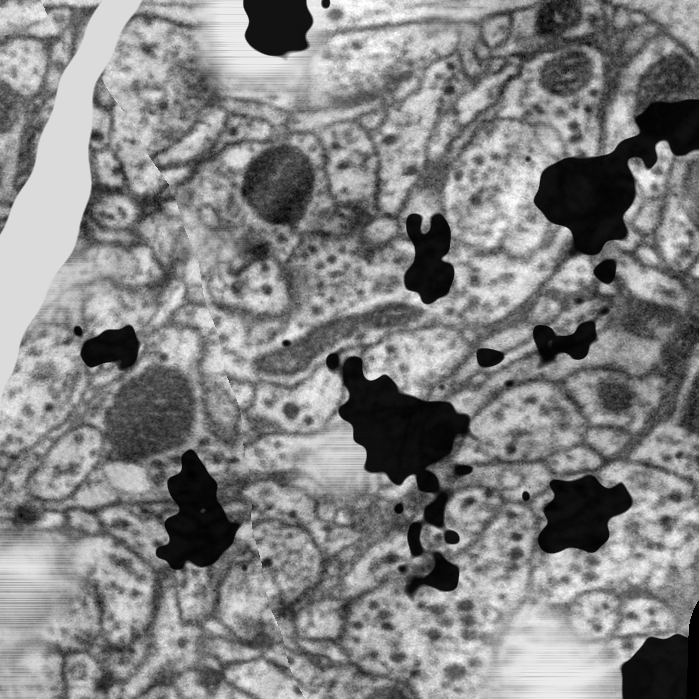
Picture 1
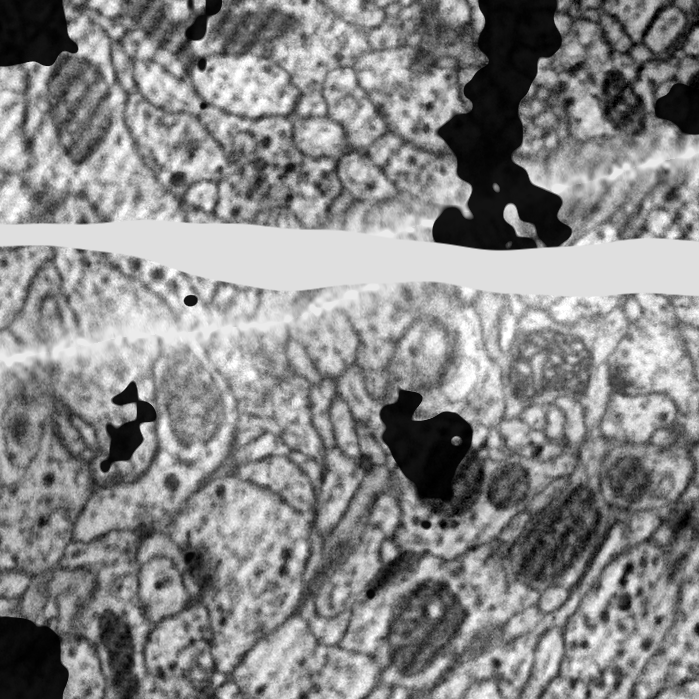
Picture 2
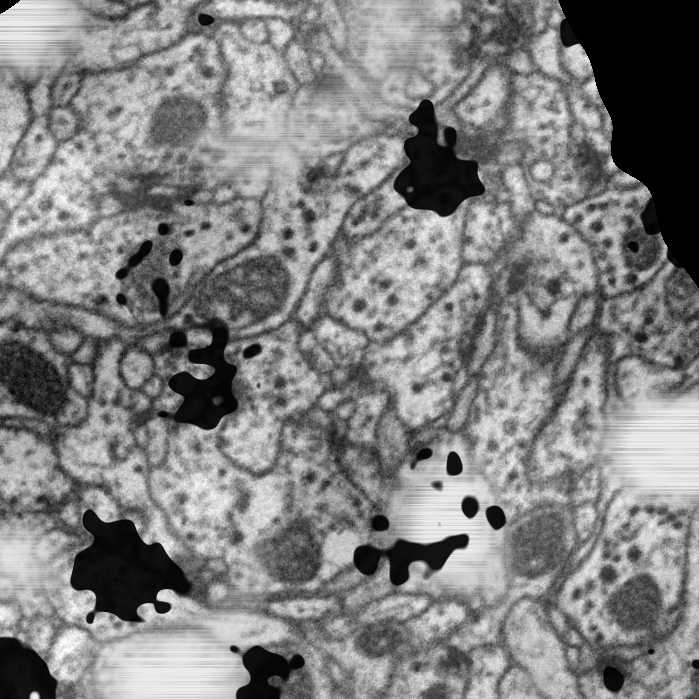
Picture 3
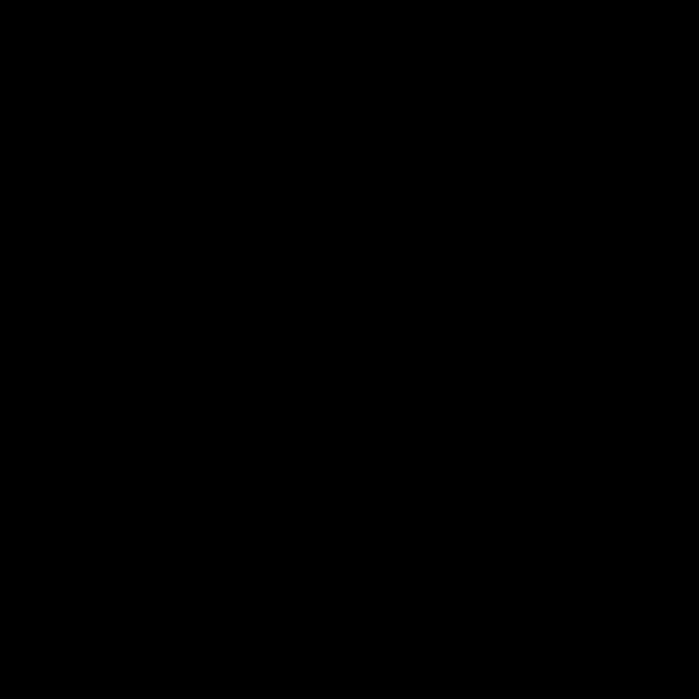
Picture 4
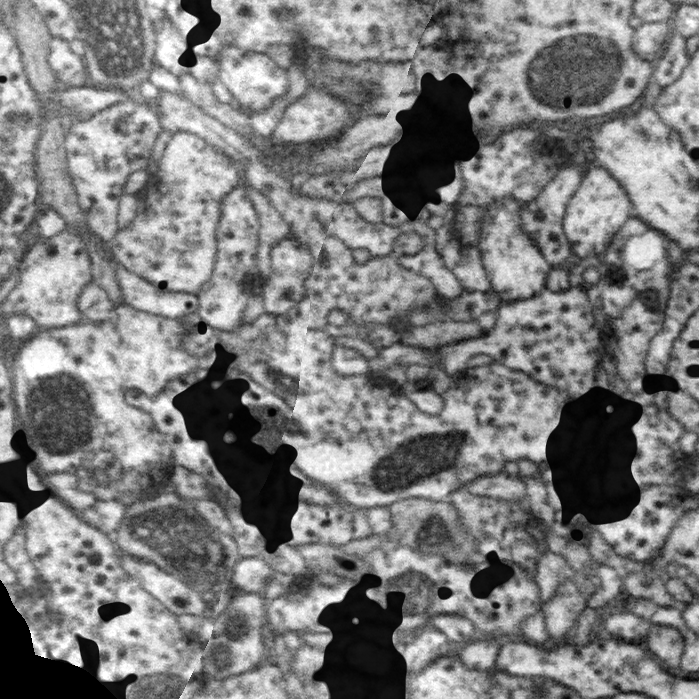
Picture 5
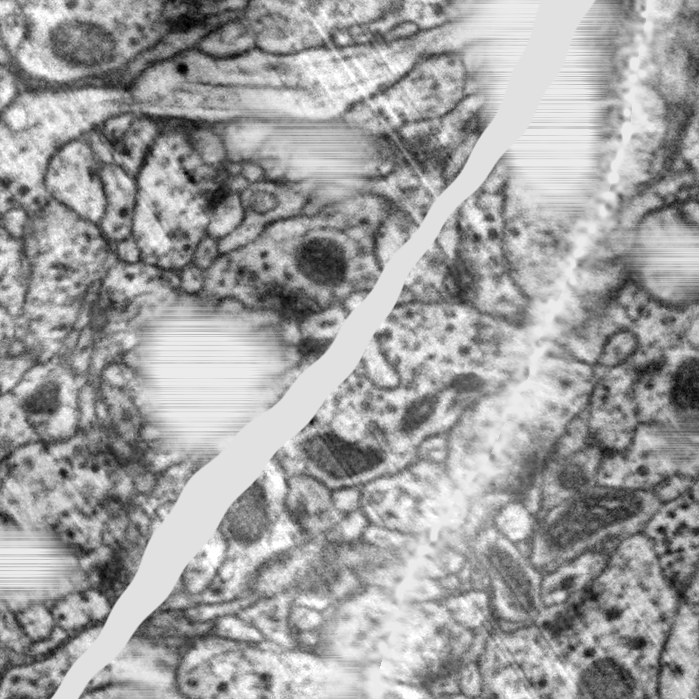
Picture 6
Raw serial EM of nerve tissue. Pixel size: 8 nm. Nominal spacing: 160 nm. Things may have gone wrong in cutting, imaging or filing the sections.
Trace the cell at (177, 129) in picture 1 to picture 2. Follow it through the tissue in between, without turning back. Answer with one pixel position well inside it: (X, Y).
(316, 137)

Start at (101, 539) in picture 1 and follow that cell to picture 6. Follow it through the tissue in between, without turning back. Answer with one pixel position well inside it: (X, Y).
(260, 692)

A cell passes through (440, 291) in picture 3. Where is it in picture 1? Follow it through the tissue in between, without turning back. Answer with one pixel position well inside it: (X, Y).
(497, 194)

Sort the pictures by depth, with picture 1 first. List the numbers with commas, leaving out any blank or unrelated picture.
1, 6, 5, 2, 3

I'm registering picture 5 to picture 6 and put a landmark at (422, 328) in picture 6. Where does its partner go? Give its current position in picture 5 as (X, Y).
(300, 317)

